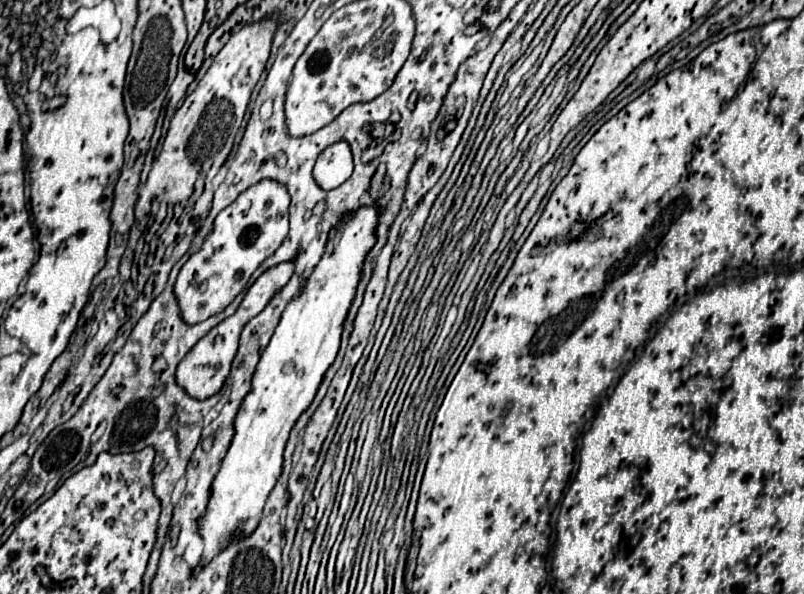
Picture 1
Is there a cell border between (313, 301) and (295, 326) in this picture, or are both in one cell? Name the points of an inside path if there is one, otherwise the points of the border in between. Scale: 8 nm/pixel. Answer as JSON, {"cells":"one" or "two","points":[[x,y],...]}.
{"cells":"one","points":[[305,315]]}

